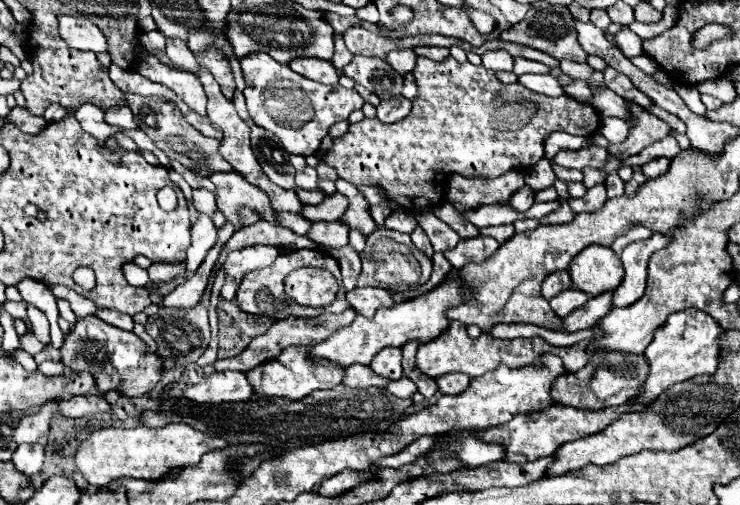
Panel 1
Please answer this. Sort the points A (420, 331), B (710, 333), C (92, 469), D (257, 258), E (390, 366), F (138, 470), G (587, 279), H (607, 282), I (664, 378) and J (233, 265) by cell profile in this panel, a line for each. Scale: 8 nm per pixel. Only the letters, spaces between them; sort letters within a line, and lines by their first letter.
A
B I
C F
D J
E
G H

